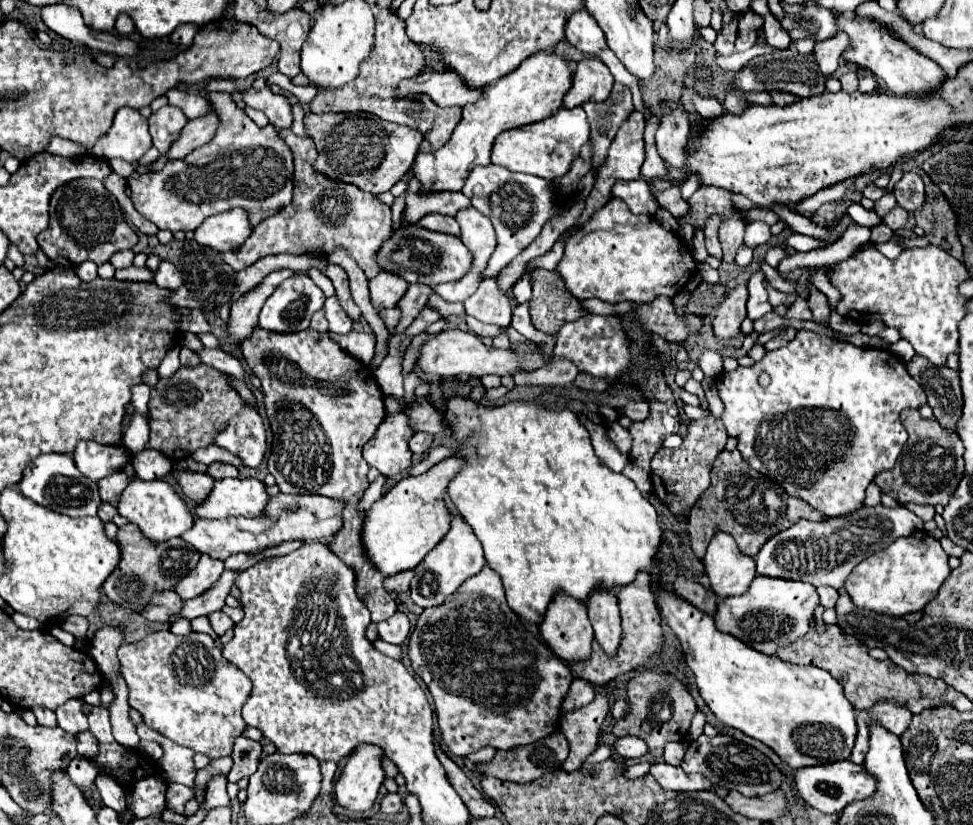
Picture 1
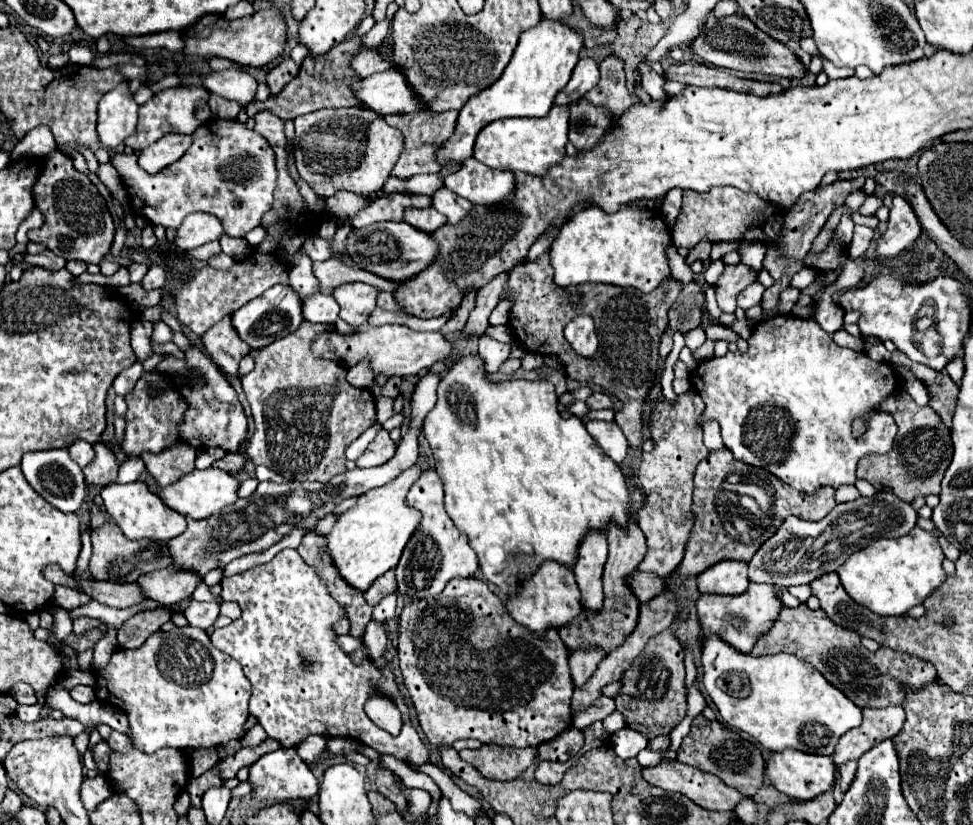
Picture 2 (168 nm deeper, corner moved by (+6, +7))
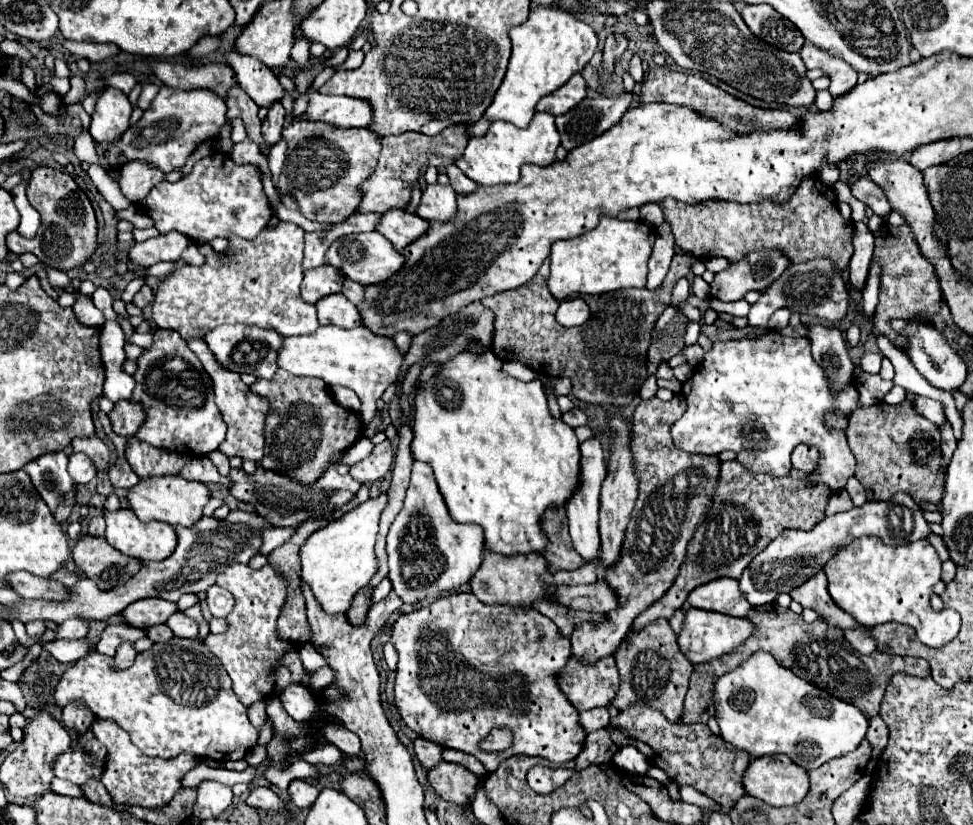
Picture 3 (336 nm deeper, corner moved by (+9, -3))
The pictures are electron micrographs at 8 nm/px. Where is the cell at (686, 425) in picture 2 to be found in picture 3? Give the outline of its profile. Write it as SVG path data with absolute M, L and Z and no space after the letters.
M655 396L641 402L633 414L635 442L631 448L639 472L639 498L631 522L627 524L623 558L619 558L619 564L615 562L611 570L605 570L603 576L603 580L619 594L619 610L607 612L607 622L581 622L575 628L575 634L571 634L573 656L581 662L595 662L611 656L631 630L633 620L657 602L667 588L671 588L679 574L679 566L685 560L687 542L695 534L697 526L703 524L703 518L707 518L721 462L717 456L683 452L671 442L669 426L681 418L683 412L685 398L673 396L669 402L663 402Z

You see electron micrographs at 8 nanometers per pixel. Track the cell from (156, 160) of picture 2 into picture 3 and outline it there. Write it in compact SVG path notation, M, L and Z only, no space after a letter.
M129 162L125 166L121 166L119 170L119 188L123 192L123 196L137 204L143 202L143 198L147 198L147 194L151 192L151 188L155 184L159 184L163 180L163 172L159 172L157 168L151 168L143 162Z

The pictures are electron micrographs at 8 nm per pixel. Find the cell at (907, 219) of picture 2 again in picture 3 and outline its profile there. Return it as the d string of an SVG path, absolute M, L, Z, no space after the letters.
M871 264L869 270L869 278L863 290L863 314L867 318L871 318L875 314L875 306L877 306L877 294L879 294L879 264Z

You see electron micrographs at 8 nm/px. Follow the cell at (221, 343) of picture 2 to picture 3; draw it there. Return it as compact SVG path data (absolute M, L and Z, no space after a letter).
M195 338L191 342L187 342L189 348L197 354L197 358L201 360L205 372L211 376L213 380L213 392L215 392L215 402L223 414L223 420L227 424L227 438L221 442L219 452L225 454L227 458L231 456L239 456L239 458L249 458L249 460L259 460L263 458L263 448L265 448L265 438L263 438L263 422L269 414L269 402L265 398L259 398L259 394L253 394L251 388L247 384L241 382L241 376L229 370L223 370L223 366L213 358L213 354L209 352L207 344L201 338Z

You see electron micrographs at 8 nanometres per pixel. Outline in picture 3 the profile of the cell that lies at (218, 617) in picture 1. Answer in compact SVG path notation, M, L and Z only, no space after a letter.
M181 612L171 614L171 618L167 618L165 624L173 630L177 638L197 638L197 622Z

